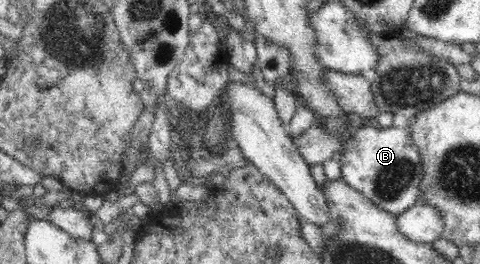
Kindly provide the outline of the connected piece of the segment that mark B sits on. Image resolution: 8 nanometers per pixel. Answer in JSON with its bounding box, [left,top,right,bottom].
[339,122,423,214]

